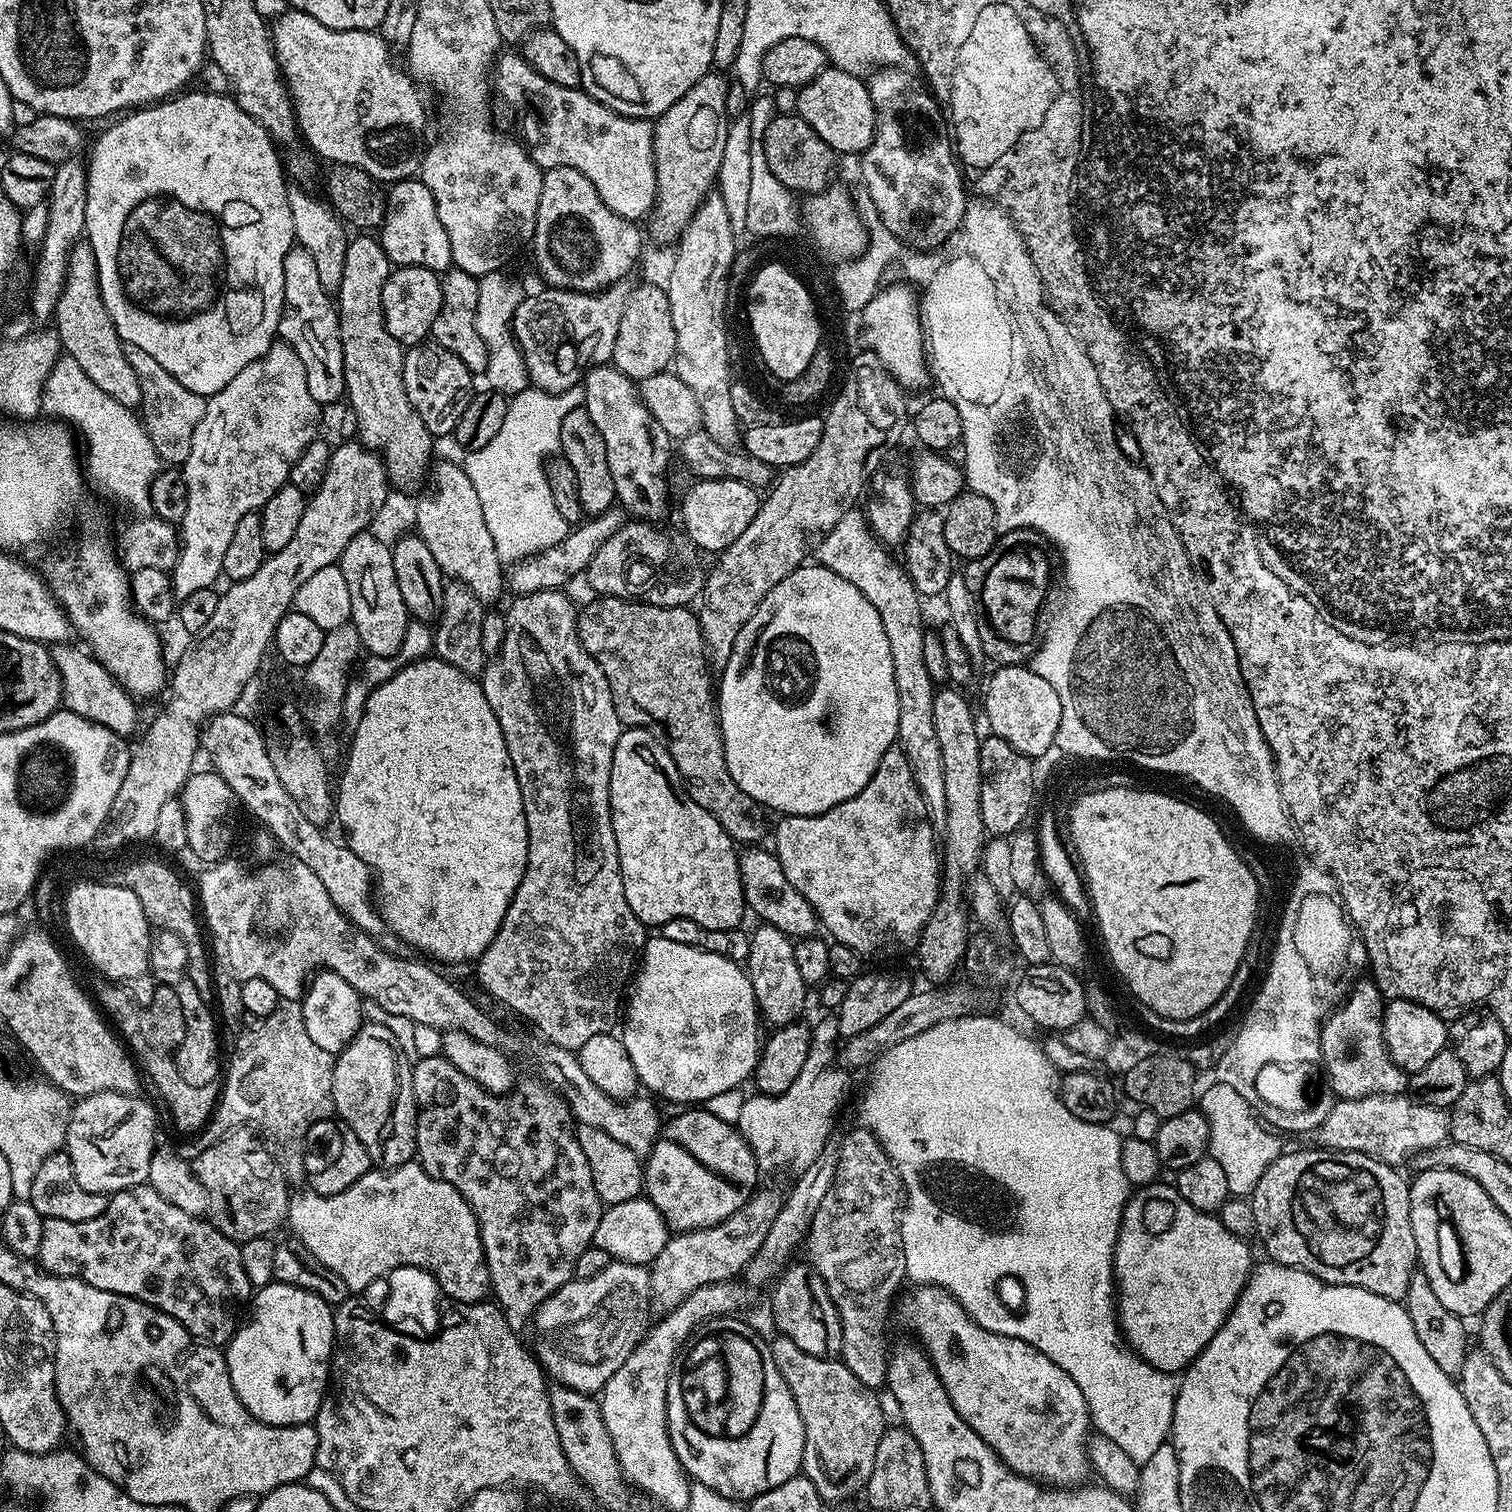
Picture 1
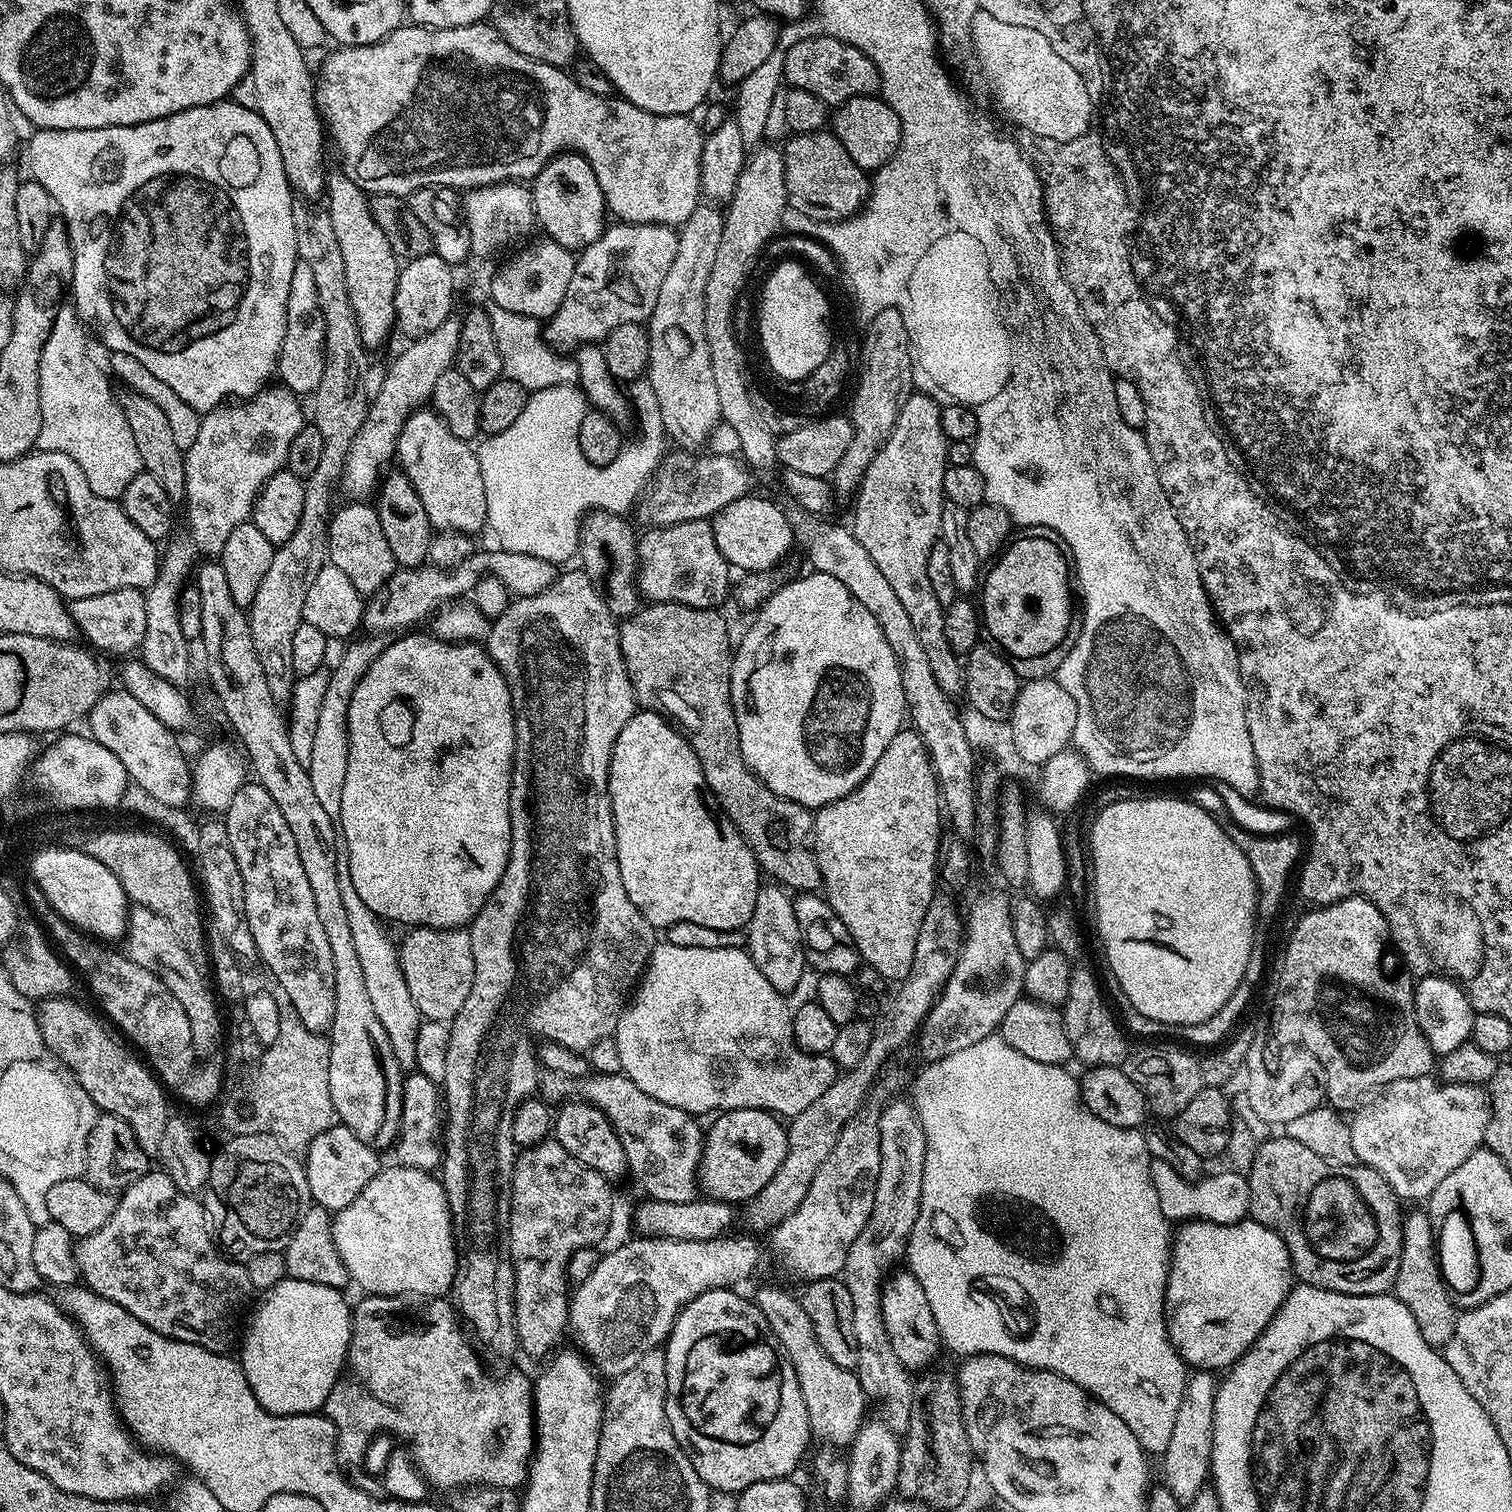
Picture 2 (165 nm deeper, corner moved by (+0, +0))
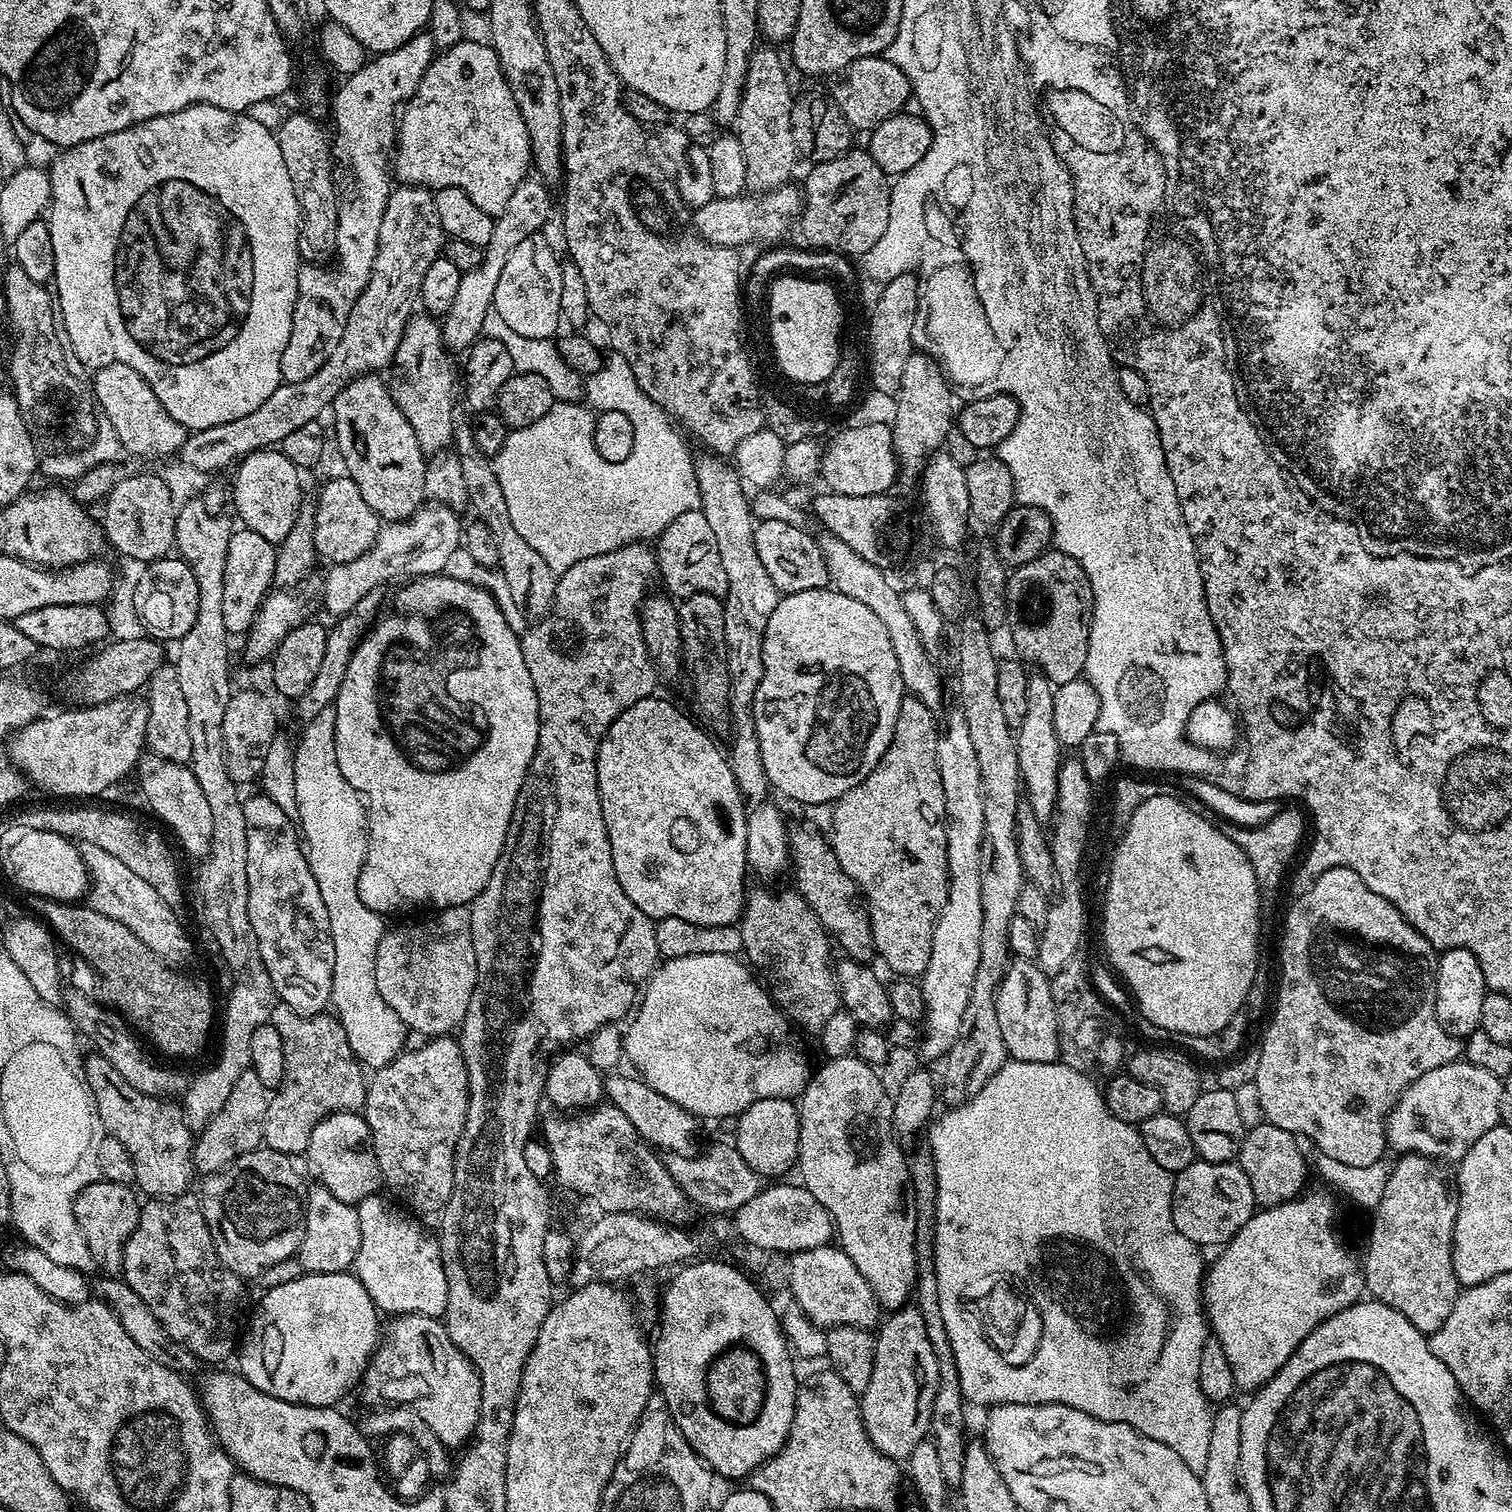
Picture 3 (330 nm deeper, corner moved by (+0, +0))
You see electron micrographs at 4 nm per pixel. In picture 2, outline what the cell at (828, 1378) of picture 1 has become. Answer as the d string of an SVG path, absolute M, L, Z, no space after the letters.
M760 1288L754 1295L754 1302L762 1310L774 1338L778 1338L784 1355L794 1366L794 1374L806 1402L808 1425L812 1427L813 1437L817 1441L825 1440L828 1446L851 1445L866 1419L866 1397L855 1371L838 1366L838 1362L834 1362L834 1358L822 1350L816 1341L810 1314L806 1314L799 1295L791 1296L784 1288Z

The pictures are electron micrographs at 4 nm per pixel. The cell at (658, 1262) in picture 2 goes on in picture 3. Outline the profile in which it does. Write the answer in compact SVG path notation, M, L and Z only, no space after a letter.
M823 1244L814 1250L793 1252L788 1264L788 1288L812 1323L822 1326L821 1329L824 1330L838 1326L854 1326L869 1330L877 1327L882 1316L880 1303L874 1298L866 1278L858 1274L858 1266L854 1266L854 1262L846 1258L839 1246Z

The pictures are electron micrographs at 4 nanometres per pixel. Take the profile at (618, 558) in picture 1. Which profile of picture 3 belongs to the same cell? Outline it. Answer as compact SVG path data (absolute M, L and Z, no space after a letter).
M703 511L687 512L674 518L674 522L670 522L655 541L654 551L659 579L664 579L665 586L669 588L665 589L673 597L683 598L701 592L722 598L728 593L726 570L722 566L722 557L718 555L718 542Z

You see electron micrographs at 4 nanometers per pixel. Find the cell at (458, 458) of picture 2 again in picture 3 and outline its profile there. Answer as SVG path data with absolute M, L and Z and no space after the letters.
M413 314L402 334L402 342L398 342L398 350L394 350L390 365L392 377L389 375L386 380L394 402L398 402L398 410L402 410L402 414L406 414L406 422L414 426L414 434L425 454L443 452L453 443L452 387L455 384L457 387L458 376L452 373L452 360L448 355L450 352L444 342L441 325L431 315Z

